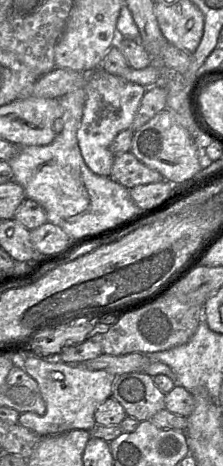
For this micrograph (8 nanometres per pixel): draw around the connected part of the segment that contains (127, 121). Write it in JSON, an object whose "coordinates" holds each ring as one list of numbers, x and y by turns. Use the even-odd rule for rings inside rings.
{"coordinates":[[102,69,89,73,83,87,86,100,81,124,77,131,79,148,86,165,95,174,109,177,115,158,110,146,120,132,132,126,147,88]]}

